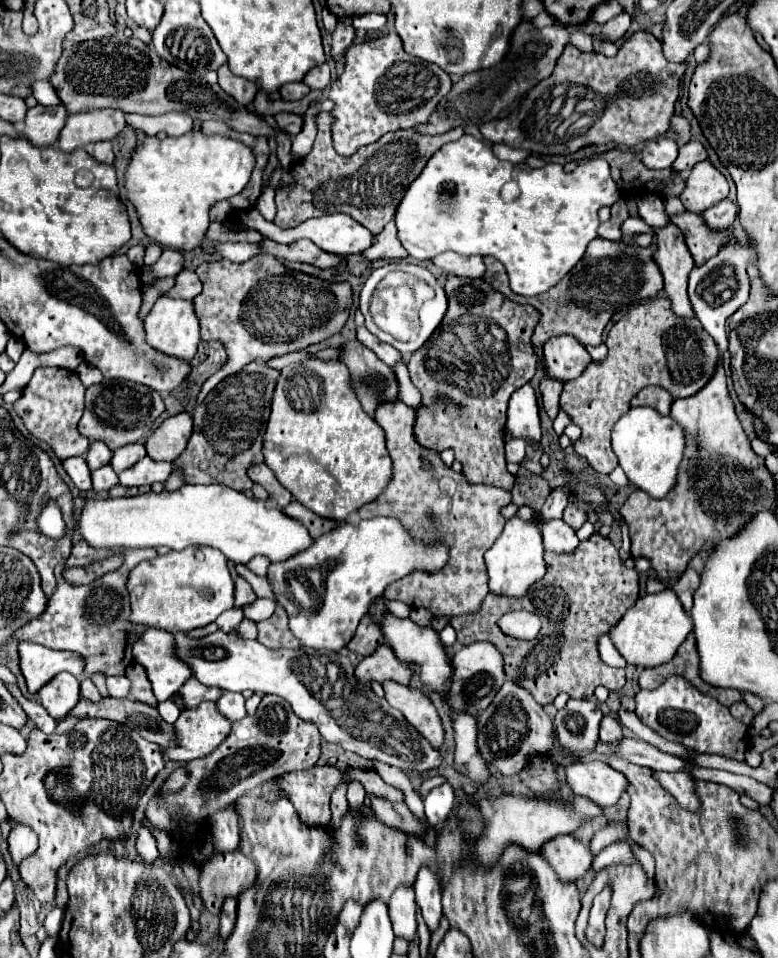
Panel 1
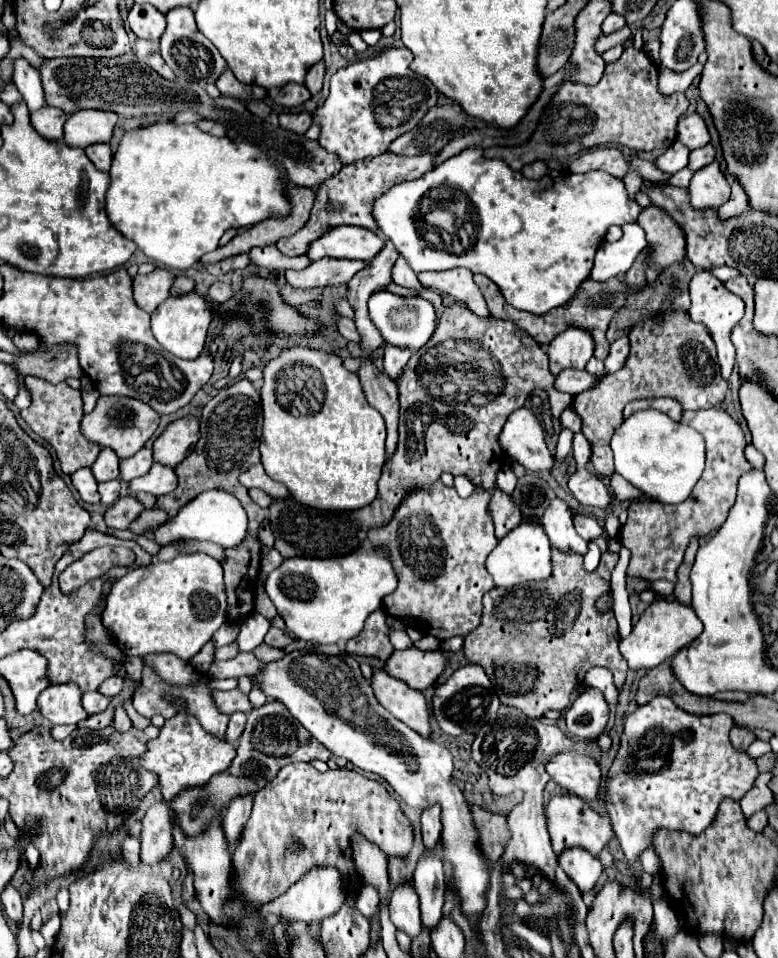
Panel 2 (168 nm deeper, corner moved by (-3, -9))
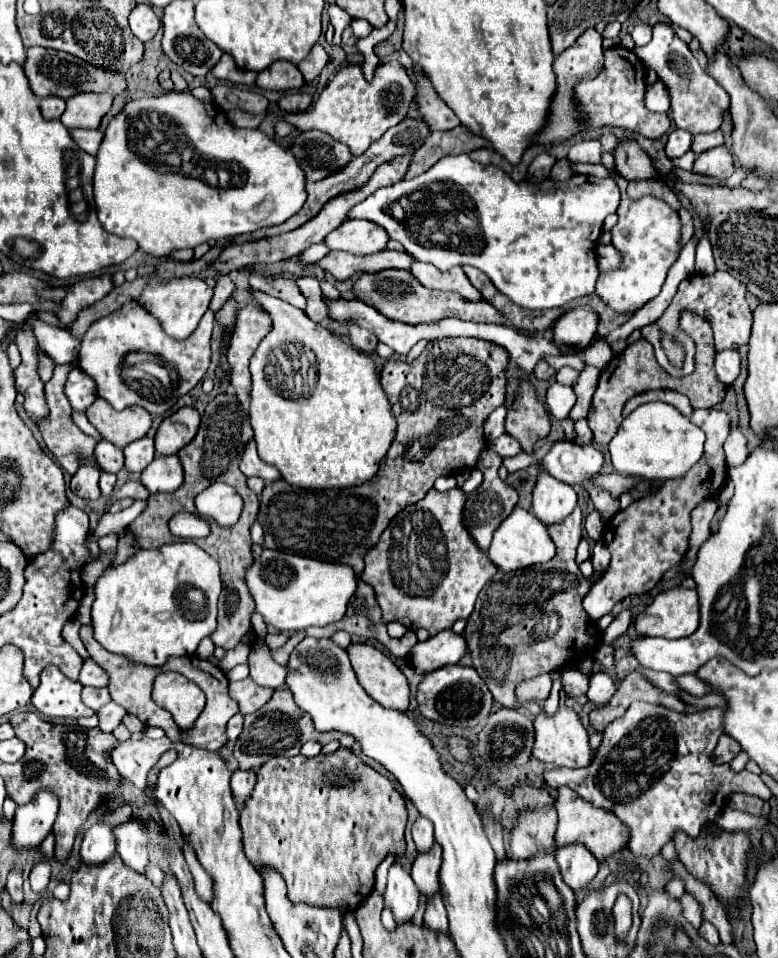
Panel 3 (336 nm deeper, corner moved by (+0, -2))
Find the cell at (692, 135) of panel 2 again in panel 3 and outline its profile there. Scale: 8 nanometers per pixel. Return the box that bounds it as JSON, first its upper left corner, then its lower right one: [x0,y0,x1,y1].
[634,21,730,135]

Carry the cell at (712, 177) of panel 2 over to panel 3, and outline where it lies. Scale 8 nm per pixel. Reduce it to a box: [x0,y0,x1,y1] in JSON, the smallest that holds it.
[694,147,734,179]

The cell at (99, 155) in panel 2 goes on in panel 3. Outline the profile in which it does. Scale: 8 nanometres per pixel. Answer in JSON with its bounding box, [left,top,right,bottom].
[70,129,104,155]

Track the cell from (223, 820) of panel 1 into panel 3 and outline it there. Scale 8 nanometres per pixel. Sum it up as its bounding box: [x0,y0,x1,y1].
[232,769,256,805]

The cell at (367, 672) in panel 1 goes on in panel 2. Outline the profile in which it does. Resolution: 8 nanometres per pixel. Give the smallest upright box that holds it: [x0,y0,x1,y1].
[385,648,449,690]

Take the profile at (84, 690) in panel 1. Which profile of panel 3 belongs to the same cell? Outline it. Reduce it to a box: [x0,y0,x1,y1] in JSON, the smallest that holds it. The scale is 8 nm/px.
[82,687,110,711]

